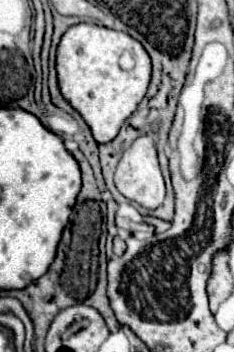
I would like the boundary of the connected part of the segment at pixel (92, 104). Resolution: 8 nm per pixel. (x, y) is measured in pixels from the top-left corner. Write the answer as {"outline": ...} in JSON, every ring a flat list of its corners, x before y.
{"outline":[[77,23,69,27,59,41,57,77,61,95,81,113,91,127,95,141,107,143,119,133,123,121,145,97,151,77,151,59,143,45,123,31,93,23]]}

